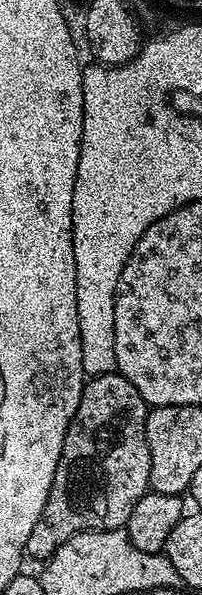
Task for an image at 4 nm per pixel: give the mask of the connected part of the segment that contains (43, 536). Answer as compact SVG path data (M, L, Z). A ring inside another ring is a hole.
M96 375L84 382L81 401L67 430L45 509L41 509L41 517L37 517L33 533L29 533L26 554L30 558L32 555L40 561L50 559L54 551L69 541L69 537L82 531L118 531L126 528L129 513L133 513L133 505L137 505L137 501L147 494L151 486L151 458L145 433L148 410L149 404L143 400L141 393L137 393L137 389L133 389L124 375Z

